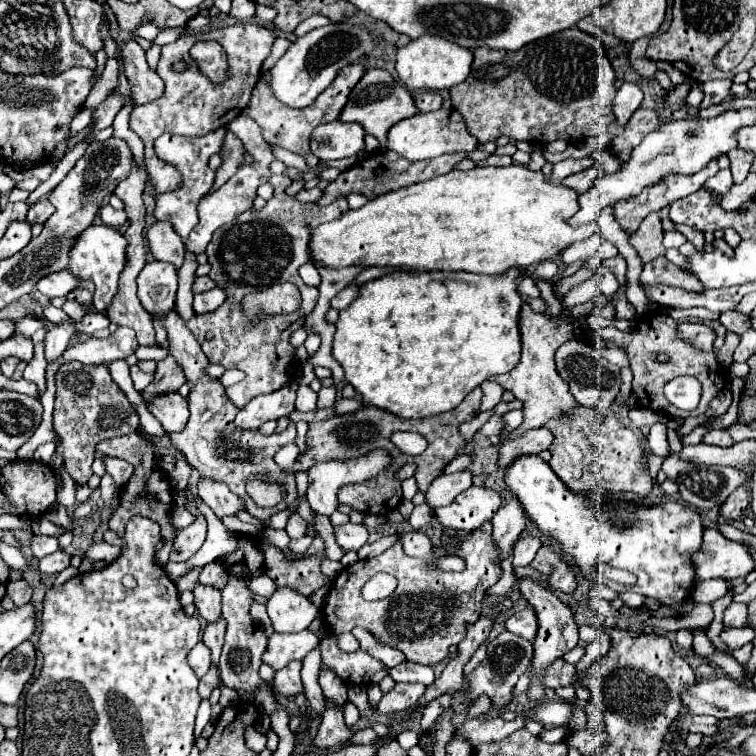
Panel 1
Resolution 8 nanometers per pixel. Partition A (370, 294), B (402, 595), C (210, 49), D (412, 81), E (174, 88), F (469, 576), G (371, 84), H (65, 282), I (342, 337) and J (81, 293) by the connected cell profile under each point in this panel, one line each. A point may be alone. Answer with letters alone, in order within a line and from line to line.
A I
B F
C
D
E
G
H
J

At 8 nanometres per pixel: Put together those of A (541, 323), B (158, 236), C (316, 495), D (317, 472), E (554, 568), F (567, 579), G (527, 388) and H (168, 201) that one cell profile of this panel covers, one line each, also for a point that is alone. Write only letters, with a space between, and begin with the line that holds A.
A G
B
C D
E F
H

